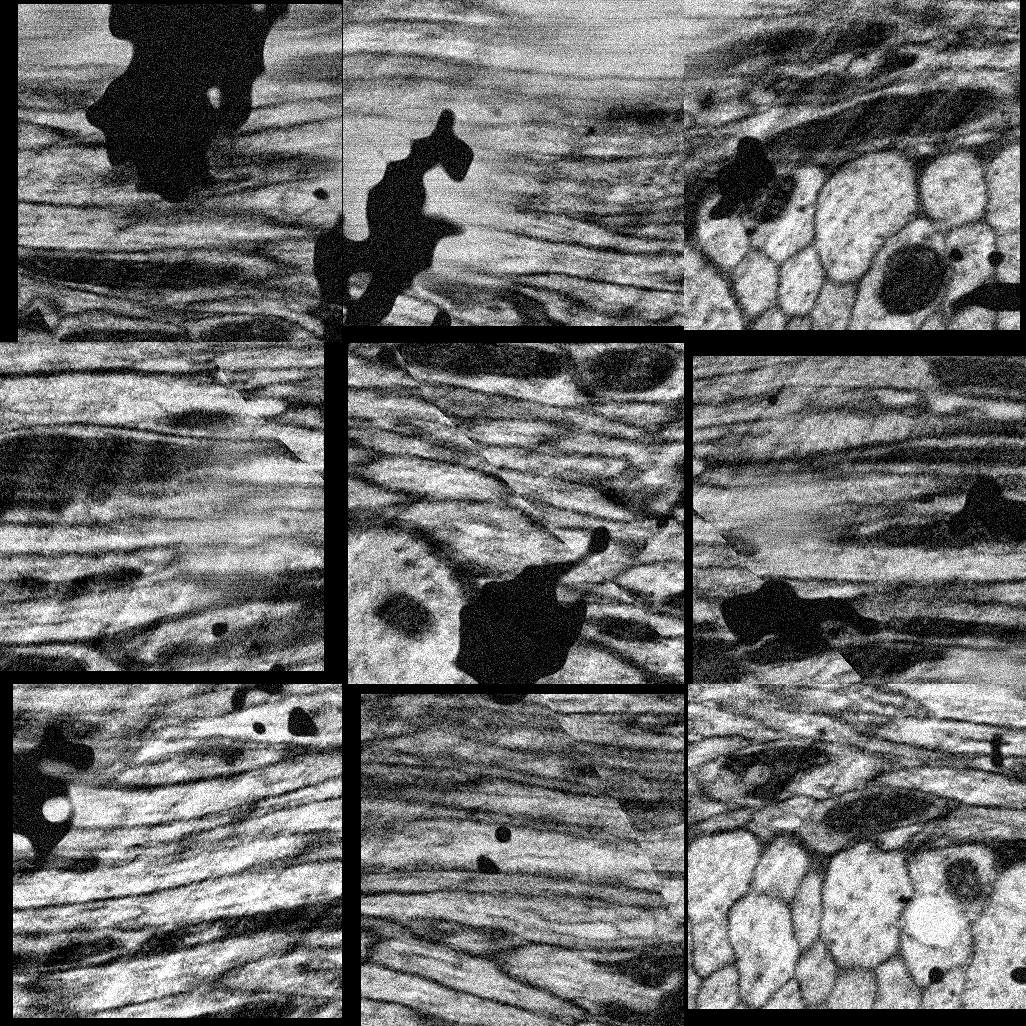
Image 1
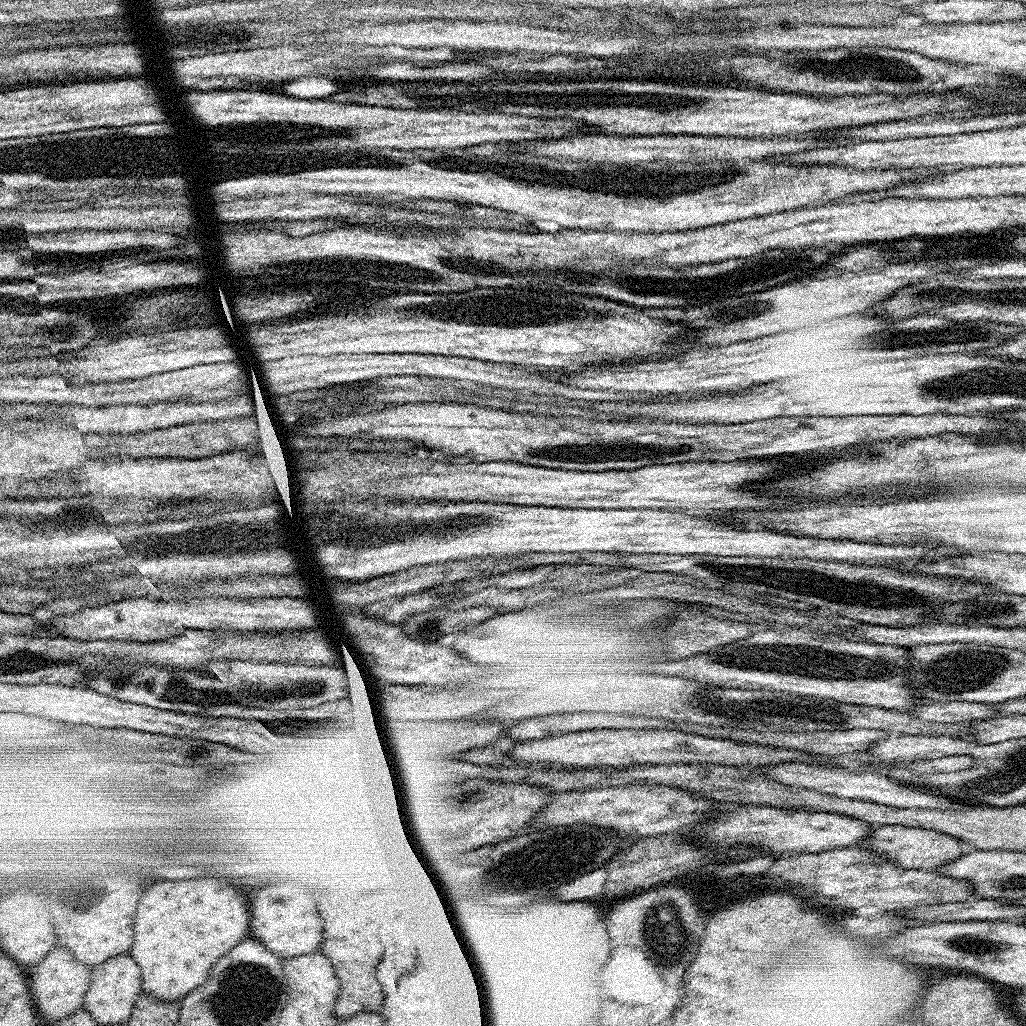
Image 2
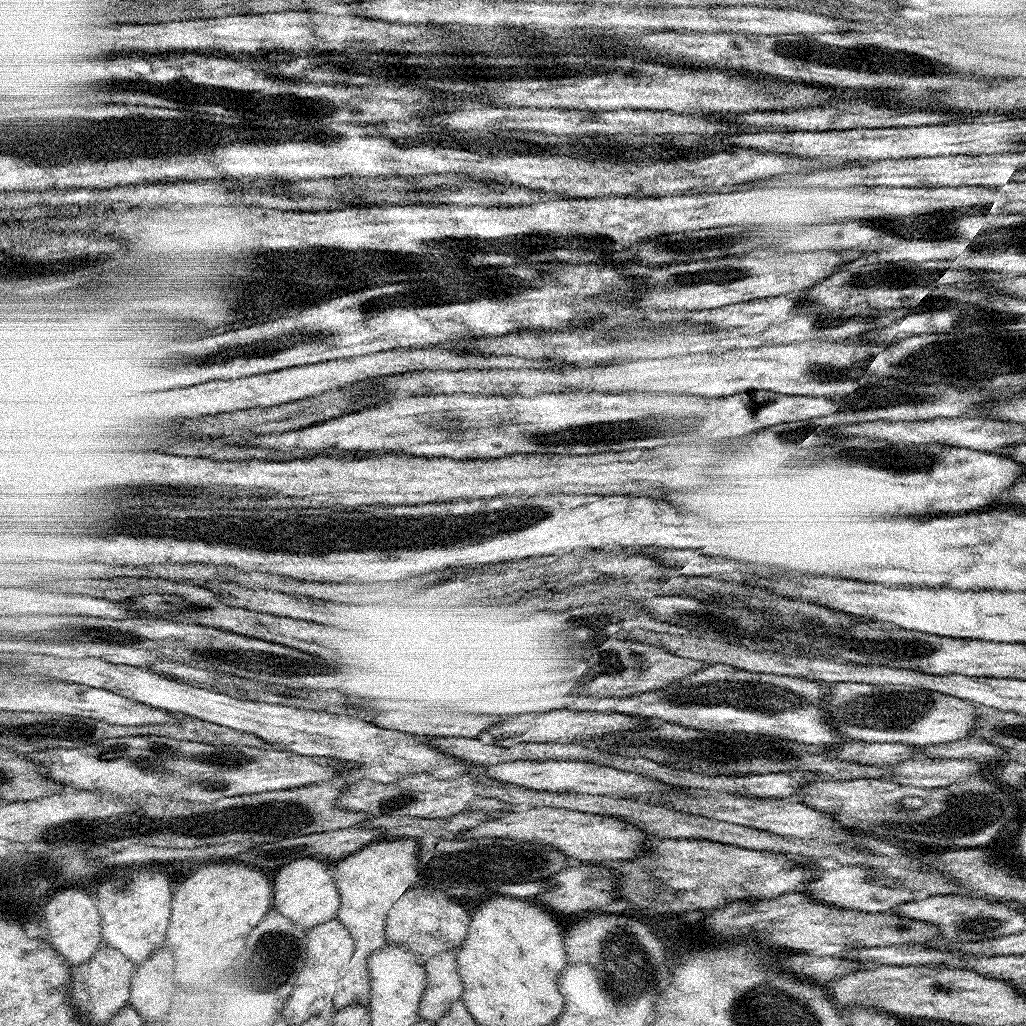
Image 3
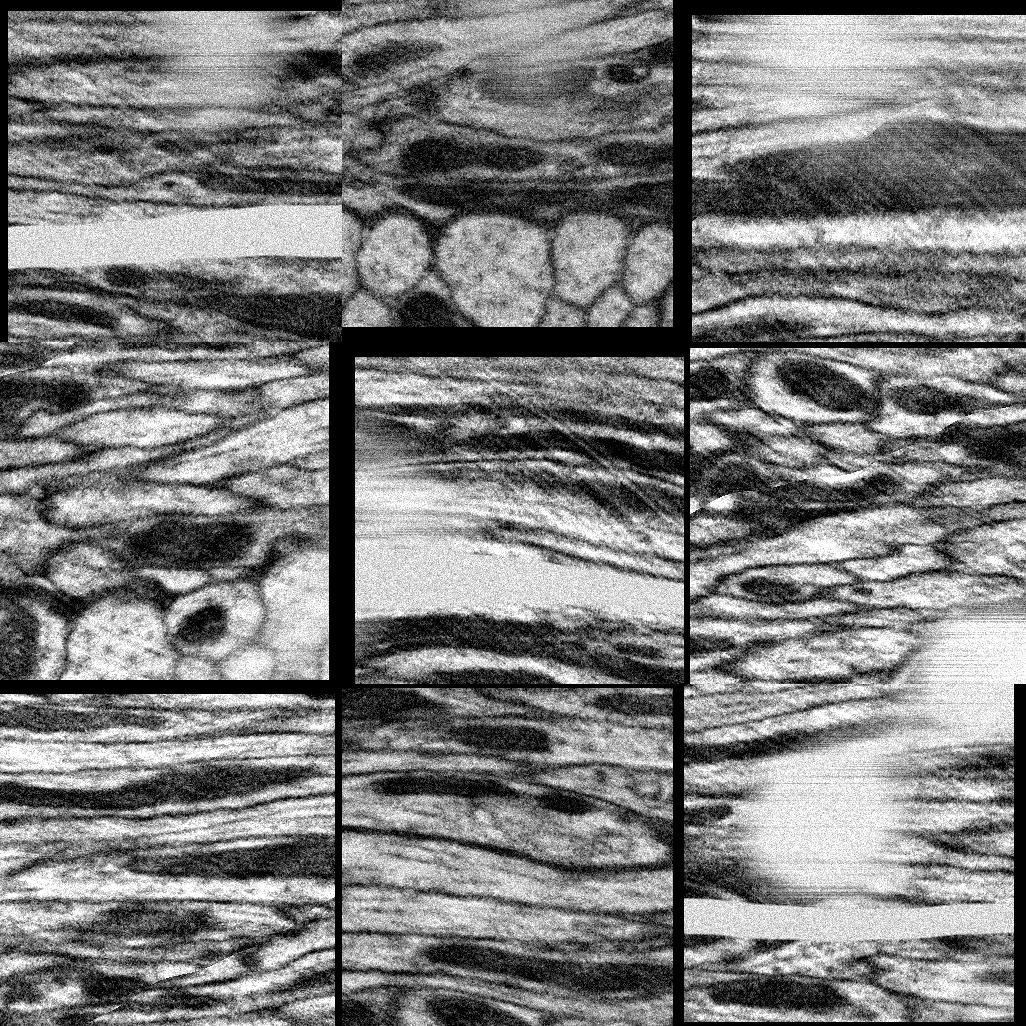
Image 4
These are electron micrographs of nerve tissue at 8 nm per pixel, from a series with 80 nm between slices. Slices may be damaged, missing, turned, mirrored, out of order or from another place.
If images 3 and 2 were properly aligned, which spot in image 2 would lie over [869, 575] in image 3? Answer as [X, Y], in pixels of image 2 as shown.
[955, 546]

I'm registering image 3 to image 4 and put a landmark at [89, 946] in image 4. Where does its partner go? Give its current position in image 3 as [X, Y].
[573, 597]

